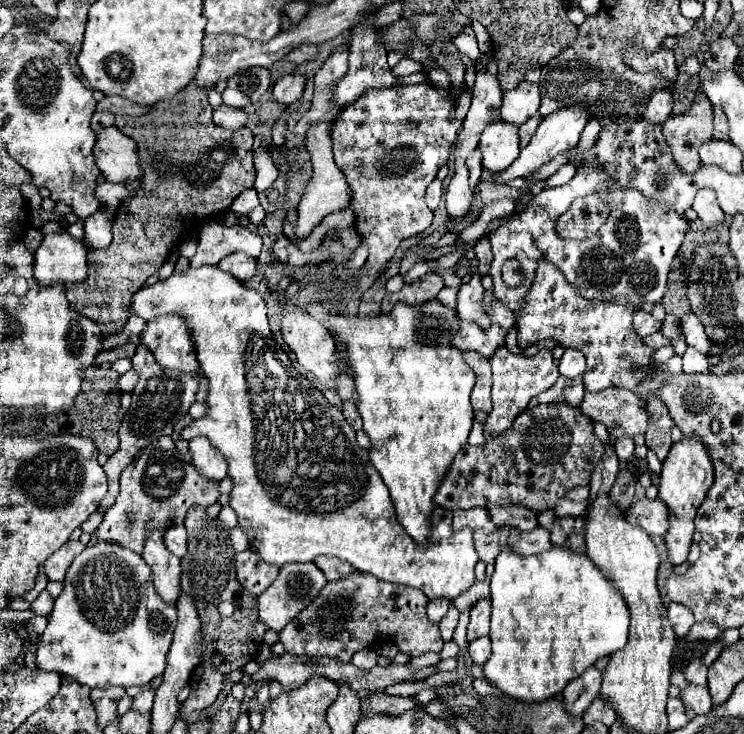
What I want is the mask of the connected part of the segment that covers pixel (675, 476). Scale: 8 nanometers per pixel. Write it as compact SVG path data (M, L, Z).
M684 437L682 441L672 445L668 457L662 463L660 485L658 485L658 499L664 501L664 505L670 511L670 529L664 535L664 541L668 547L668 561L672 565L684 563L688 557L688 549L690 549L692 533L694 533L694 517L712 481L714 481L714 469L712 469L708 451L696 437Z

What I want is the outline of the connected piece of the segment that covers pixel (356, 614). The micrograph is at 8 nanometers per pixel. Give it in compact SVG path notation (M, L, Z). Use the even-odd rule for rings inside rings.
M352 573L344 579L330 581L320 595L280 633L278 641L290 655L336 657L344 663L360 649L372 647L390 639L406 655L422 655L428 651L440 653L444 641L438 625L426 617L428 597L412 587L382 581L368 573Z

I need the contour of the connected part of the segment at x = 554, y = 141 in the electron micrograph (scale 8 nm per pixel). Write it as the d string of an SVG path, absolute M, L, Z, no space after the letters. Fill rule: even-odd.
M582 103L572 105L572 107L562 107L562 109L554 111L552 115L544 117L542 123L540 123L540 127L538 127L538 131L534 133L534 137L532 137L530 143L526 145L526 149L520 151L518 159L510 165L510 169L506 169L506 171L494 175L494 183L496 183L496 185L504 185L504 183L510 183L510 181L516 179L516 177L526 179L526 177L530 177L536 169L540 169L544 163L548 163L552 157L556 157L558 153L576 147L576 143L578 143L578 139L580 139L580 133L582 133L582 129L584 129L584 125L586 125L588 121L590 121L590 117L588 117L586 107L584 107Z

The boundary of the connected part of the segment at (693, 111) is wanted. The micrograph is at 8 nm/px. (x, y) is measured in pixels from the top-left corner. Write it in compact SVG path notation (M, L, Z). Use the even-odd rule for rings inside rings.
M698 95L686 113L668 117L662 131L680 171L694 173L700 167L700 145L712 139L712 103Z

